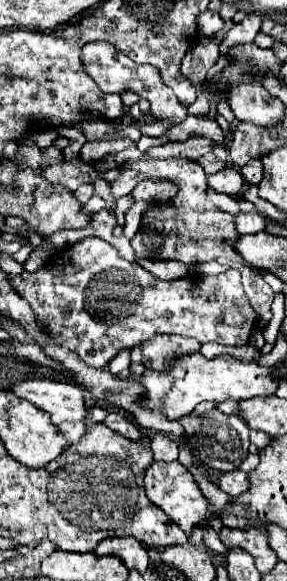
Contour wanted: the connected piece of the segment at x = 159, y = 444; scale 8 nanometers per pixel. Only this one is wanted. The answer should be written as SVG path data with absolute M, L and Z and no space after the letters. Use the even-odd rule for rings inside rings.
M154 434L150 438L150 444L152 444L154 460L160 460L160 462L174 462L174 460L178 460L178 444L170 436Z

